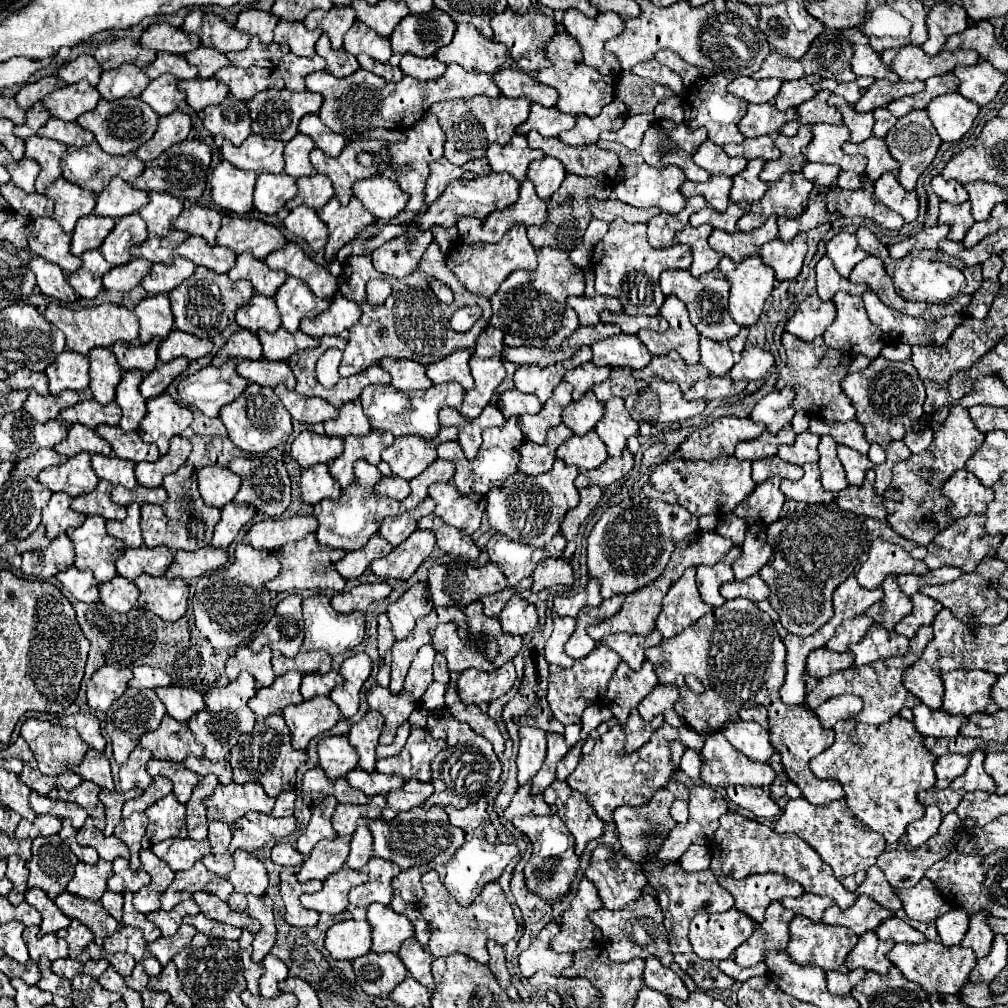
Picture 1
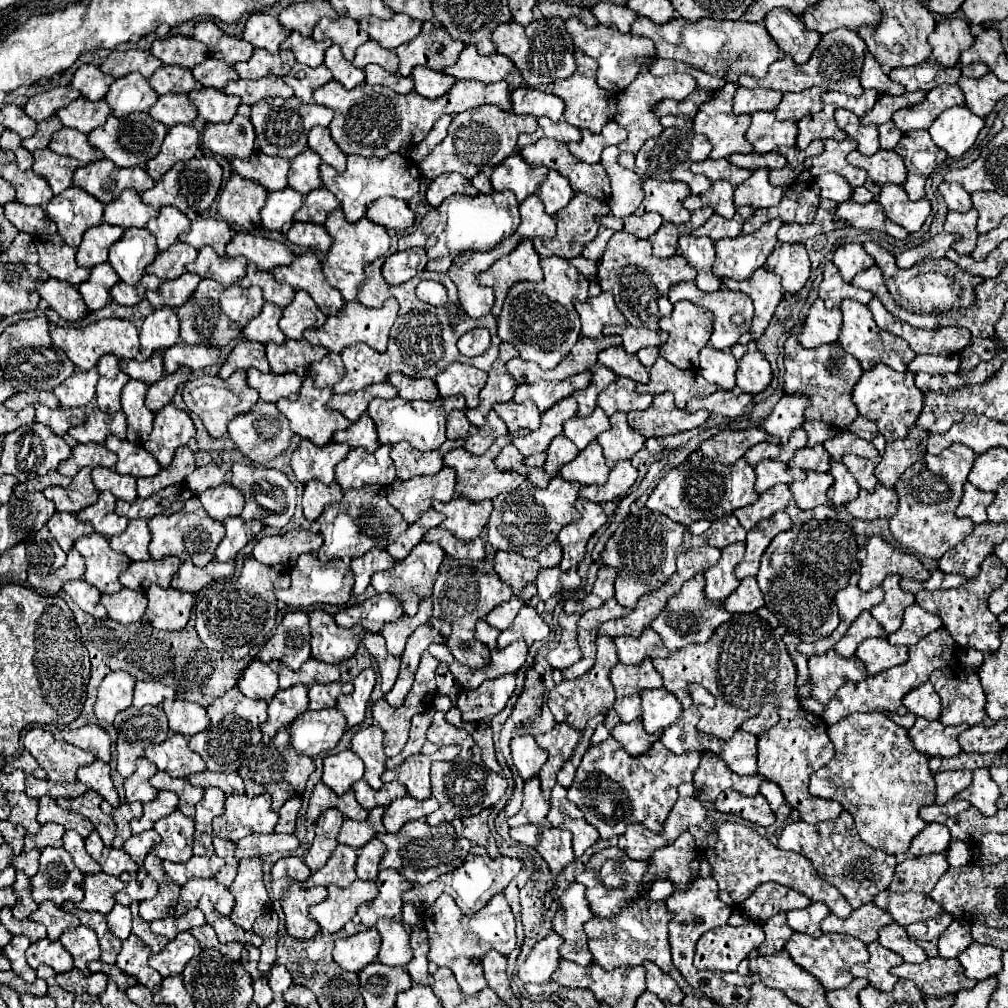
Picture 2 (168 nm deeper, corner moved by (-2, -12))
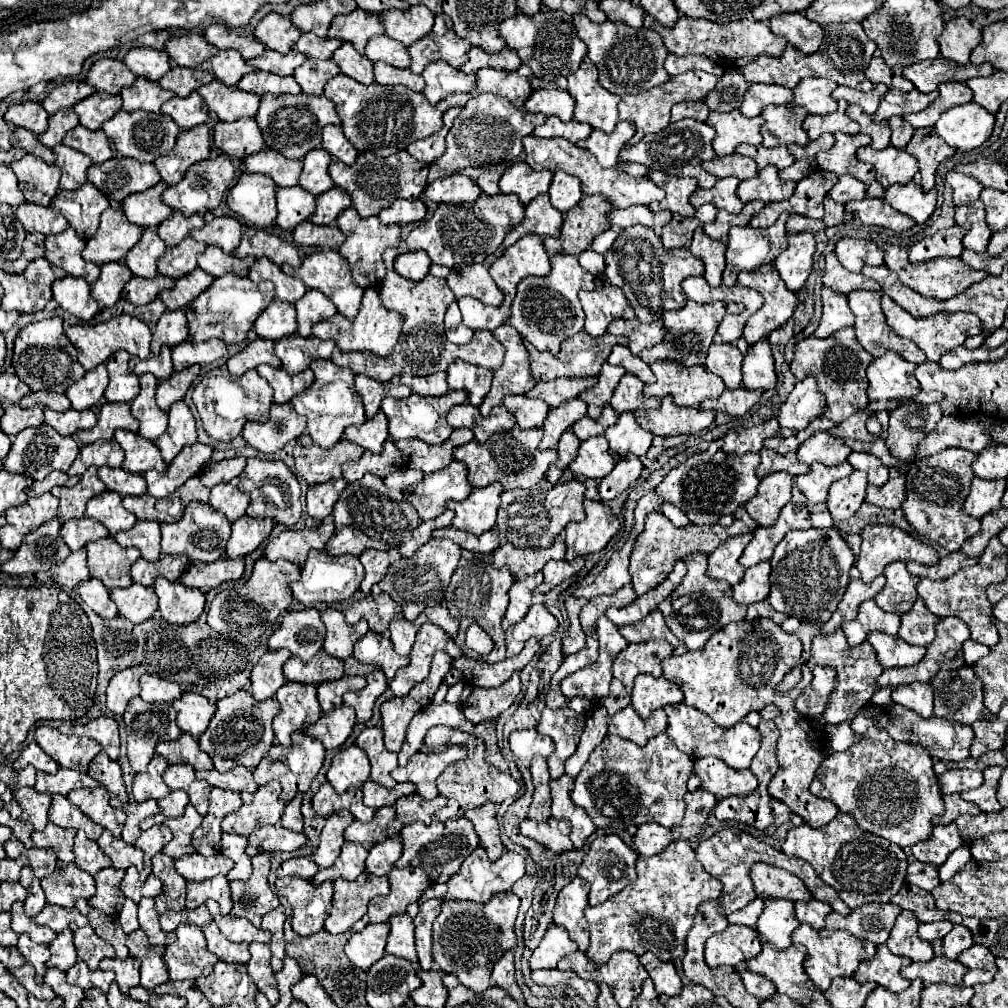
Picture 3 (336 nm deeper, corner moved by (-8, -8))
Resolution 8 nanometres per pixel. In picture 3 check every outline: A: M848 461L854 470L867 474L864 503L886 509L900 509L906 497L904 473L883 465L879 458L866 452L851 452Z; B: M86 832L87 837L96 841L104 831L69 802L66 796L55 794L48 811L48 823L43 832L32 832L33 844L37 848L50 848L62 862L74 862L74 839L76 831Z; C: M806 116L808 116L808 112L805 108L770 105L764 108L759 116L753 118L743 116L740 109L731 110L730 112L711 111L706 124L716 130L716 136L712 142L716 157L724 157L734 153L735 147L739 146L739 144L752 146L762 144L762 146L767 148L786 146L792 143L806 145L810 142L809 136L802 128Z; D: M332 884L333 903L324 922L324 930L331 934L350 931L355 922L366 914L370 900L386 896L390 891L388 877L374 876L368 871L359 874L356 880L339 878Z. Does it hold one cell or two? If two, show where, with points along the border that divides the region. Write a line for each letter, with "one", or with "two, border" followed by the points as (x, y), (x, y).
A: two, border (890, 467), (888, 478), (884, 483), (881, 485), (868, 484)
B: two, border (48, 821), (50, 820), (63, 827), (70, 827), (75, 831)
C: two, border (759, 115), (763, 120), (760, 126), (762, 143)
D: one

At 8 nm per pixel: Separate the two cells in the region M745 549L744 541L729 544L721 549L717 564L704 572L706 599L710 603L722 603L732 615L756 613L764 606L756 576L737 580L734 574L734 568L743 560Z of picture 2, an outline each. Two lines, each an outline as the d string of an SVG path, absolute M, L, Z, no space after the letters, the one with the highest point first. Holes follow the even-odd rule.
M744 541L729 544L721 549L721 556L717 564L707 568L705 577L705 597L710 603L724 603L740 584L734 574L734 568L743 560L746 545Z
M756 576L740 580L738 587L723 603L732 615L756 613L764 606L764 596L758 586Z

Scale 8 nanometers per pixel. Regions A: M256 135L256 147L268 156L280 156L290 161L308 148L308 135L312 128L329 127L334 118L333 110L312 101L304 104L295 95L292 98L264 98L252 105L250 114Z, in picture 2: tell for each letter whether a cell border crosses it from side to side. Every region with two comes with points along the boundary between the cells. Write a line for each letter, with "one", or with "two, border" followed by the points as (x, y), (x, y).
A: one

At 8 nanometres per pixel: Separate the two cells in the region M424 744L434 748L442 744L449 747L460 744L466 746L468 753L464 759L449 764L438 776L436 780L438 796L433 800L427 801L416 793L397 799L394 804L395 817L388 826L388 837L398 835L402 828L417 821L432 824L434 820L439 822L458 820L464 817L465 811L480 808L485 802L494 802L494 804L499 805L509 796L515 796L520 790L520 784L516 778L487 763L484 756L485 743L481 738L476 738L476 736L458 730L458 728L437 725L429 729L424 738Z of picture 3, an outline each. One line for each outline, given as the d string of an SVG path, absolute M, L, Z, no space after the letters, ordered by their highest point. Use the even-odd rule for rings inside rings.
M437 725L429 729L424 738L424 744L427 747L434 748L442 744L446 744L449 747L460 744L468 749L467 756L464 759L449 764L436 780L438 795L444 796L444 799L447 800L447 805L436 812L436 821L448 822L458 820L464 817L465 811L480 808L485 802L494 802L494 804L499 805L509 796L515 796L520 790L520 784L516 778L501 772L502 770L499 770L499 768L487 763L484 756L485 743L483 743L481 738L476 738L476 736L458 730L458 728Z
M416 793L397 799L397 802L394 804L395 817L393 817L388 826L388 837L398 835L402 828L417 821L432 824L435 820L436 812L446 805L447 800L440 795L430 801L421 798Z

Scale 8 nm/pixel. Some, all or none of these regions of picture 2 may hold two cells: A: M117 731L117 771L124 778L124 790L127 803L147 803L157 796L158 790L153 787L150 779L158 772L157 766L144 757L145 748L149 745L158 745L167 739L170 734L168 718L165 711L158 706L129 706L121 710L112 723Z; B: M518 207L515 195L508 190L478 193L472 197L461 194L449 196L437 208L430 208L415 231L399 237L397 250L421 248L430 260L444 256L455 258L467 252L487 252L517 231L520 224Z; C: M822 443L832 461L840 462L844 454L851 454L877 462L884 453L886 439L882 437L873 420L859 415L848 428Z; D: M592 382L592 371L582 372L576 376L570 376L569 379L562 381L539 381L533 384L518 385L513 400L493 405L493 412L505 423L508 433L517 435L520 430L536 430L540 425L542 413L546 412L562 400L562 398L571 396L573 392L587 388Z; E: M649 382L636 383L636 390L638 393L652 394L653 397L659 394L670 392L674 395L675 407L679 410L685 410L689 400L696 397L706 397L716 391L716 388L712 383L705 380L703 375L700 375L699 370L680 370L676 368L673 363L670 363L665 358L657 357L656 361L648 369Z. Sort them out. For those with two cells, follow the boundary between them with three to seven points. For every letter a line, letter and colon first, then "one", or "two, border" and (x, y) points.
A: two, border (143, 757), (135, 763), (134, 771), (125, 778)
B: one
C: two, border (843, 430), (850, 431), (854, 435), (866, 439), (879, 455)
D: two, border (513, 401), (522, 402), (530, 400), (542, 412)
E: one

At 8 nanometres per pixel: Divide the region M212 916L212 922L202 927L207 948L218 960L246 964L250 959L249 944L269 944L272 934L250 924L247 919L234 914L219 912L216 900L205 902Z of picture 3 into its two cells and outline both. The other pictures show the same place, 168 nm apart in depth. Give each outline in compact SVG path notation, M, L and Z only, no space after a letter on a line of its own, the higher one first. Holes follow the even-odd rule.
M207 900L205 902L212 916L212 921L215 921L219 930L227 940L235 943L253 942L269 944L272 934L269 931L262 930L260 927L255 927L250 924L247 919L238 918L234 914L224 915L219 912L219 904L216 900Z
M215 921L210 922L202 927L203 935L206 938L207 948L218 960L229 963L246 964L250 959L249 943L235 943L227 940L221 934Z

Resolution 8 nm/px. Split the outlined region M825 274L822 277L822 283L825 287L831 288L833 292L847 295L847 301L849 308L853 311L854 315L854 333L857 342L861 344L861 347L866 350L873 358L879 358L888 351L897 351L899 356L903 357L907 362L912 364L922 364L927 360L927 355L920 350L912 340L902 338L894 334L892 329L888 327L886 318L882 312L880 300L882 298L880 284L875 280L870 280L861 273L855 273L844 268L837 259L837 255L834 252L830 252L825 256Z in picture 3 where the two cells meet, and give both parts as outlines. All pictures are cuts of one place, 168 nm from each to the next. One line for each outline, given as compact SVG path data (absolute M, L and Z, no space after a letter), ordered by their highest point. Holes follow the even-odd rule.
M834 252L825 256L825 274L822 283L825 287L831 288L833 292L848 295L858 290L870 292L881 292L880 284L870 280L861 273L855 273L844 268L837 259Z
M858 290L851 292L847 295L847 301L849 303L849 308L853 311L854 315L854 333L857 342L861 344L861 347L866 350L873 358L879 358L888 351L897 351L899 356L903 357L907 362L912 364L922 364L927 360L927 355L920 350L912 340L907 340L907 338L902 338L894 334L892 329L888 327L886 318L882 312L880 305L880 300L882 298L881 292L870 292L868 290Z

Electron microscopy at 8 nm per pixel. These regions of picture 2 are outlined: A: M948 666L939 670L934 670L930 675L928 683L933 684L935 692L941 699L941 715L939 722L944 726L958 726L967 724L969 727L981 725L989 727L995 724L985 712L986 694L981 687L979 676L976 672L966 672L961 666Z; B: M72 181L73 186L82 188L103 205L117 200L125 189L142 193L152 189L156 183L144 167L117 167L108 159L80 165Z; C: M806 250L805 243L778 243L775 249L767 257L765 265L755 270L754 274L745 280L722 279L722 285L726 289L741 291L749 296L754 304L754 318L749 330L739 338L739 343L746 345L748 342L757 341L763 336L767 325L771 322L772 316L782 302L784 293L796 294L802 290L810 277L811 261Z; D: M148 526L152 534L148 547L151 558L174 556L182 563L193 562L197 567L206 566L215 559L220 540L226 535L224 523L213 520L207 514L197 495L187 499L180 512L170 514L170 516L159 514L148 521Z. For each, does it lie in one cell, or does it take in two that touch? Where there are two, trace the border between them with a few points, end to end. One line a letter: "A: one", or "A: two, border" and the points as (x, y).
A: one
B: one
C: two, border (764, 267), (778, 277), (781, 289), (784, 292)
D: one

